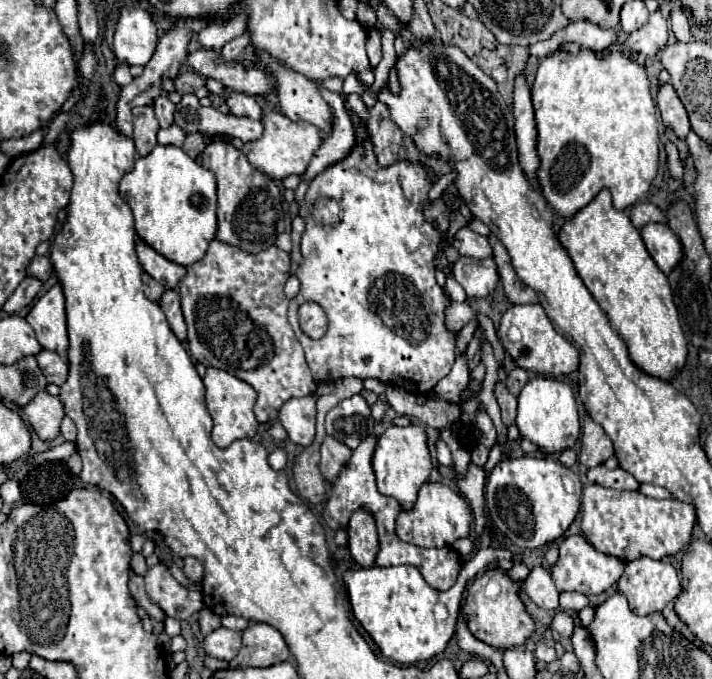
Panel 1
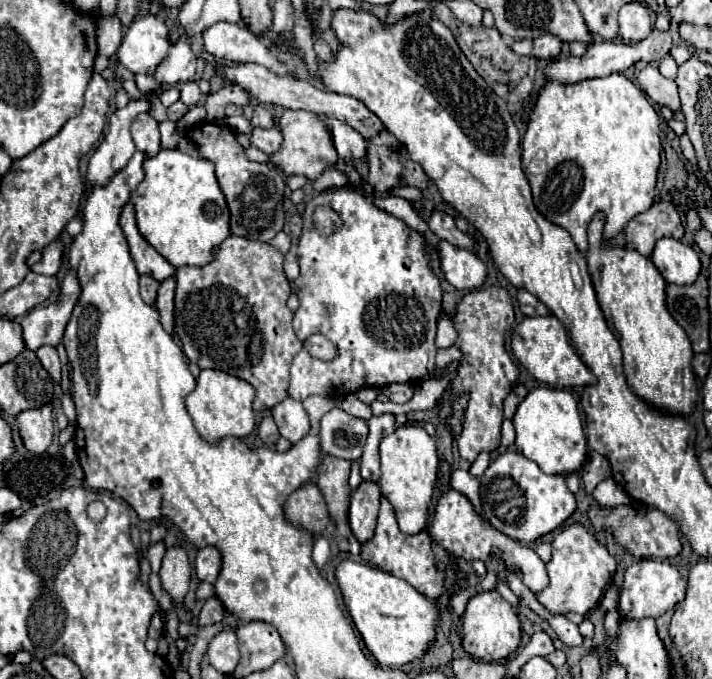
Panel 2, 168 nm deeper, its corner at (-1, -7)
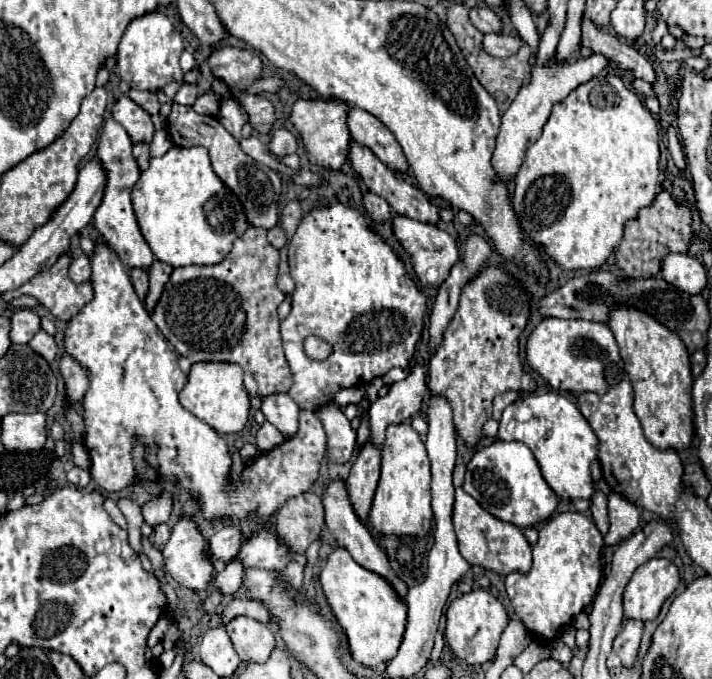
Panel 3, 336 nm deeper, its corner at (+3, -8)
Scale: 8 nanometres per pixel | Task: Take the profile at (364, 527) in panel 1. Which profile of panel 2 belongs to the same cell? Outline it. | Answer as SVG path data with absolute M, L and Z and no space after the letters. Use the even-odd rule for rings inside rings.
M363 480L351 496L349 524L351 524L353 534L361 542L367 542L367 538L371 538L371 534L375 532L379 500L381 500L379 484L377 482L367 482L367 480Z

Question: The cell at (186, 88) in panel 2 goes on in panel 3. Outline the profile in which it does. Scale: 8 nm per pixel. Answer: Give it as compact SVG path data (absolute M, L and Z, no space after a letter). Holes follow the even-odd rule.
M181 83L177 95L173 97L173 103L179 103L179 105L193 105L197 99L197 87L195 85L189 85L189 83Z

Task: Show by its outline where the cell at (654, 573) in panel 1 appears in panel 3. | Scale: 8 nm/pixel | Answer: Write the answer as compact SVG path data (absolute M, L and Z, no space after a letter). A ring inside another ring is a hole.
M649 559L635 569L623 591L625 617L639 621L655 619L677 585L679 569L669 559Z

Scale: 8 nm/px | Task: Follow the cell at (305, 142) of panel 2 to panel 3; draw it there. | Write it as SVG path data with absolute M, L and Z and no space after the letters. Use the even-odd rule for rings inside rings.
M299 99L299 101L295 101L289 121L297 129L301 141L303 141L309 163L319 165L323 169L333 169L333 171L341 169L341 165L347 159L347 149L349 149L349 141L351 141L345 119L347 119L347 103L341 99L331 99L331 101Z

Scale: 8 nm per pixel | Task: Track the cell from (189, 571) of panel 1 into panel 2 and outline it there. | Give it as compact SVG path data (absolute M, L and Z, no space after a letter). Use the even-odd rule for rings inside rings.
M205 546L197 552L197 558L195 558L195 572L199 576L199 580L203 582L215 582L219 572L221 572L221 554L215 546Z

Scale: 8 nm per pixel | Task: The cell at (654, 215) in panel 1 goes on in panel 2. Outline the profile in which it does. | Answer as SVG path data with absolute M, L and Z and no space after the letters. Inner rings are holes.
M655 202L647 212L637 214L625 228L625 246L643 256L653 254L653 246L661 238L683 236L683 224L673 202Z

